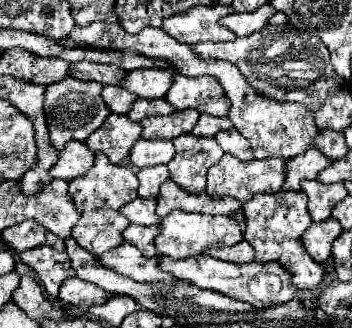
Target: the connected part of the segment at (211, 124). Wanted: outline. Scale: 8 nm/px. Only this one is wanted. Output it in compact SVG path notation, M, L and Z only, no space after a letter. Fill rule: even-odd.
M200 114L198 124L194 126L192 134L194 134L194 136L206 136L206 138L212 138L212 136L216 136L216 132L226 130L226 128L232 128L232 120L230 120L228 116L216 118L216 116L210 116L210 114Z

